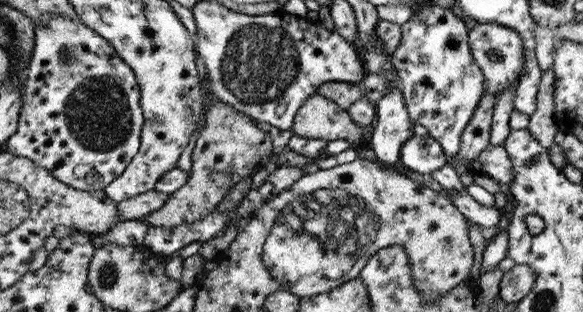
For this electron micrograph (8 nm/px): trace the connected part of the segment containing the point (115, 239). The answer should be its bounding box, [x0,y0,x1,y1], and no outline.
[91,219,150,249]

